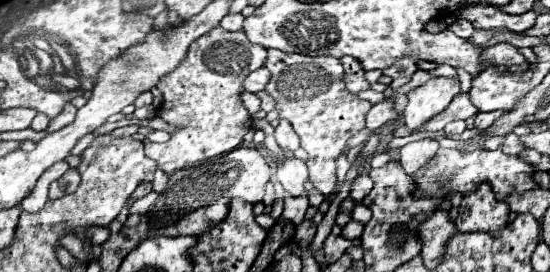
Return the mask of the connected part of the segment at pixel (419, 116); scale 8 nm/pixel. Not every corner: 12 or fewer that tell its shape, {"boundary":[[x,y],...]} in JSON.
{"boundary":[[434,77],[408,93],[404,123],[418,131],[458,93],[456,77]]}

